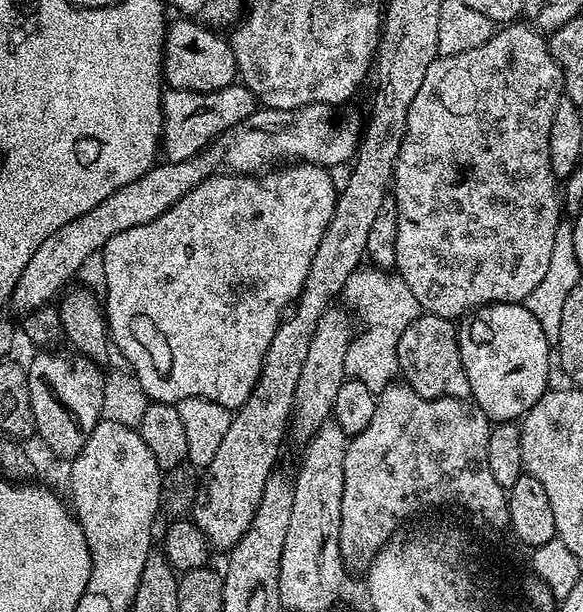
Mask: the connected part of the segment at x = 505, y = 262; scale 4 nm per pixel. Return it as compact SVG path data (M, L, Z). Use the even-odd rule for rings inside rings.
M515 21L496 30L491 39L485 41L485 45L477 45L477 49L437 57L429 69L425 69L425 81L421 81L421 89L417 89L413 105L409 105L409 125L395 166L393 206L397 213L397 261L394 270L426 314L455 321L491 303L523 303L545 279L561 222L561 195L557 187L555 191L557 180L549 161L549 125L553 125L553 113L557 113L557 101L561 98L564 98L563 74L557 61L553 61L547 39L534 26L523 21Z

